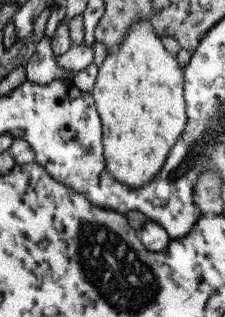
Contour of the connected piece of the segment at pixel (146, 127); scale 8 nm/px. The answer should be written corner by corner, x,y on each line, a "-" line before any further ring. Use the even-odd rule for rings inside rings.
150,21
132,23
124,41
107,55
90,93
103,125
103,151
110,175
132,189
152,181
187,121
184,69
166,51

